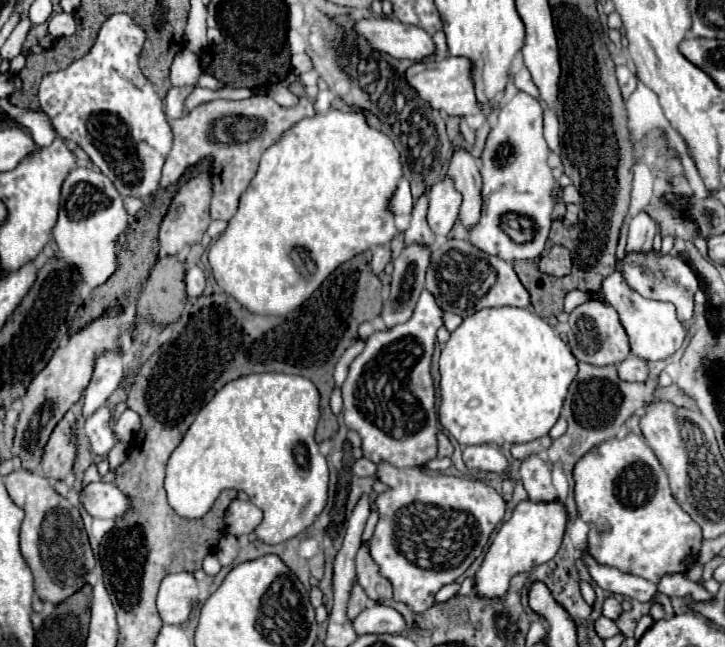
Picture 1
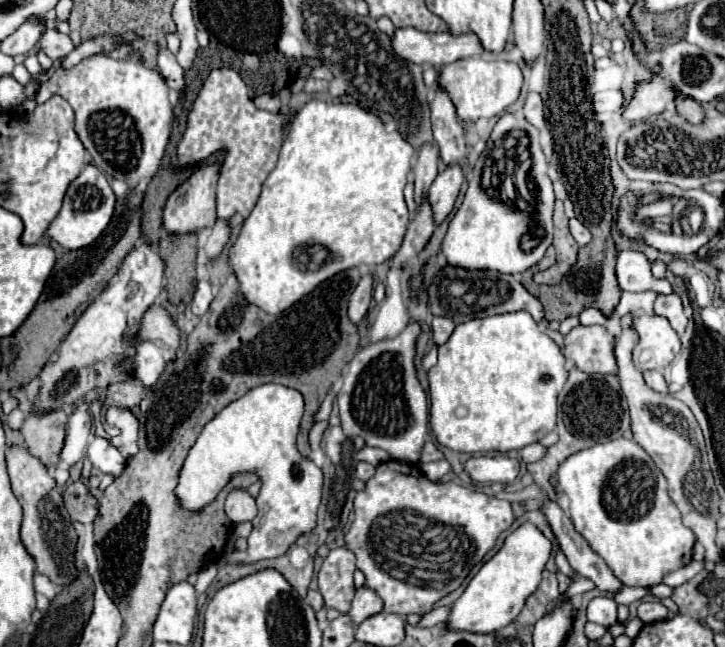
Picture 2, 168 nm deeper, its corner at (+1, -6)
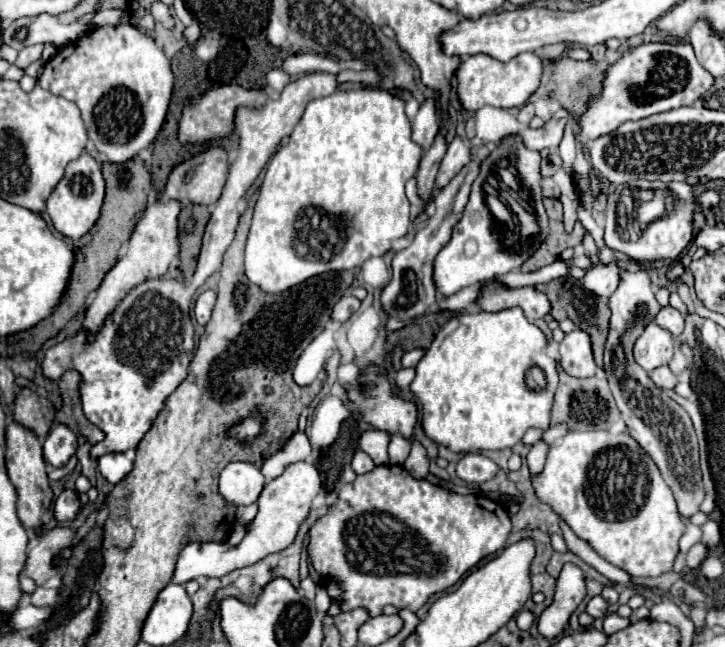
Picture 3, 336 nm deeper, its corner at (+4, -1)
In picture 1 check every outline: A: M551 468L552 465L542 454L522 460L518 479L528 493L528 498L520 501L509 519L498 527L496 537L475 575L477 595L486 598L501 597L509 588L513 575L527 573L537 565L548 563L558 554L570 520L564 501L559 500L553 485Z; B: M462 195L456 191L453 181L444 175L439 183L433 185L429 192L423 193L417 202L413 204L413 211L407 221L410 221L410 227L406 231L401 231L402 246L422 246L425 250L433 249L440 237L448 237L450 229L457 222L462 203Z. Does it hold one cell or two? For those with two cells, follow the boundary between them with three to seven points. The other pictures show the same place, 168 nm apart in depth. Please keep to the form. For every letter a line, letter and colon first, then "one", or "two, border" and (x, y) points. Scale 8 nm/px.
A: two, border (528, 498), (532, 500), (558, 499)
B: two, border (429, 192), (426, 221), (429, 228), (439, 237)

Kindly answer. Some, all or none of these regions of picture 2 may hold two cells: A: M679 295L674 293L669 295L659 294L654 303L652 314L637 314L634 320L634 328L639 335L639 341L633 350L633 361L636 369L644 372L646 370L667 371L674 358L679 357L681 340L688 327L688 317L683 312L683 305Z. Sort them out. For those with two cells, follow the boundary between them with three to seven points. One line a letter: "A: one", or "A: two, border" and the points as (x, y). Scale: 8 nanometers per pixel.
A: two, border (652, 313), (664, 316), (670, 326), (681, 337)

